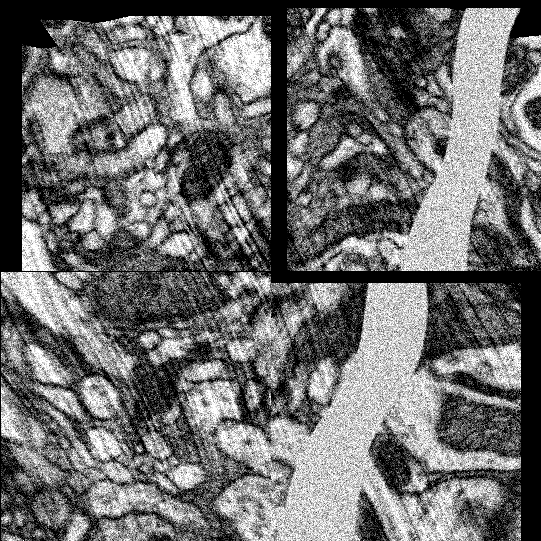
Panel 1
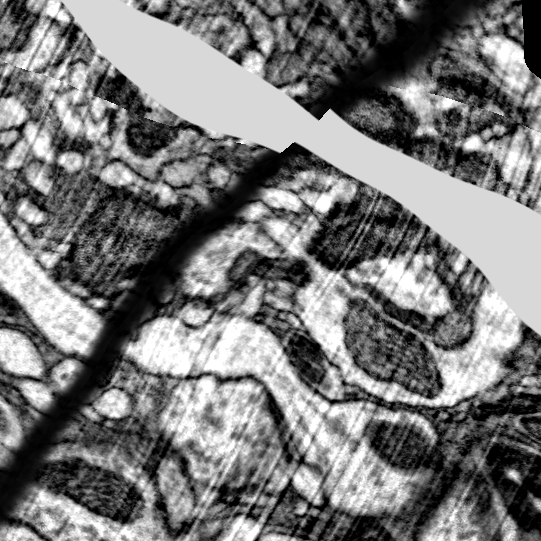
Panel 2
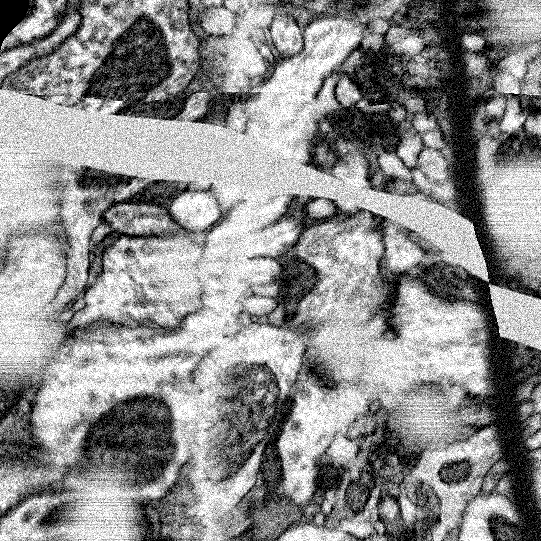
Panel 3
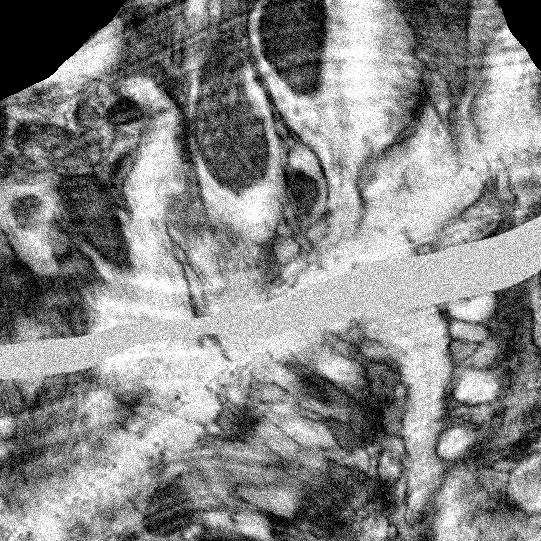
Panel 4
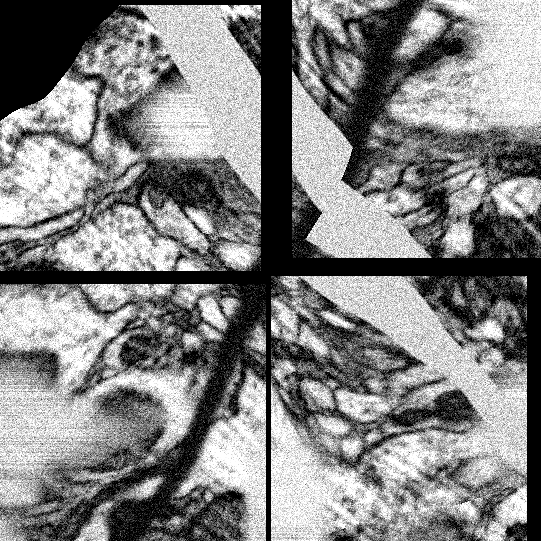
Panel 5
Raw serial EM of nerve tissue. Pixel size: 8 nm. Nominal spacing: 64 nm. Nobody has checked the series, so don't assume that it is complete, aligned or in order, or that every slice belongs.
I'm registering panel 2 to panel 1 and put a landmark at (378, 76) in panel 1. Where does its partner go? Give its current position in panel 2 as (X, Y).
(352, 5)

